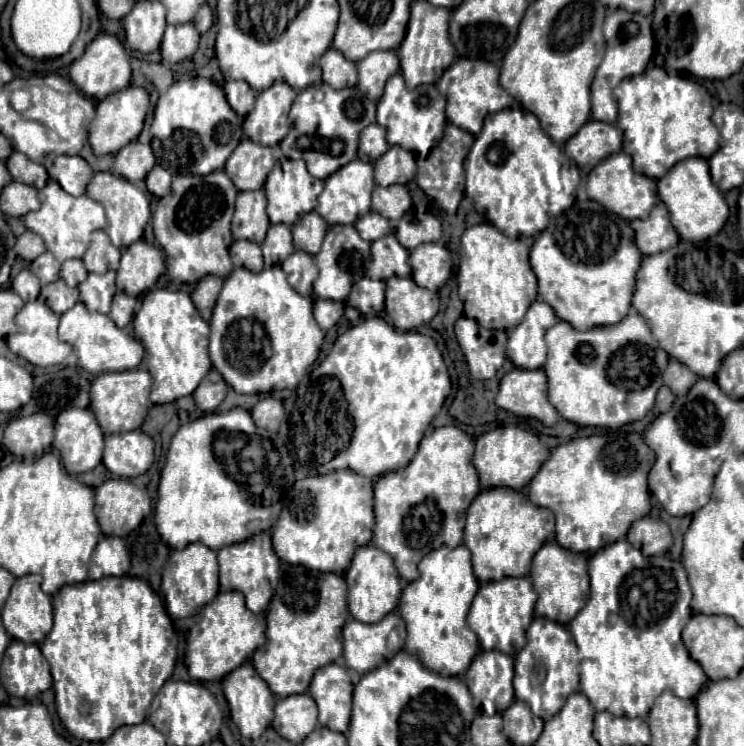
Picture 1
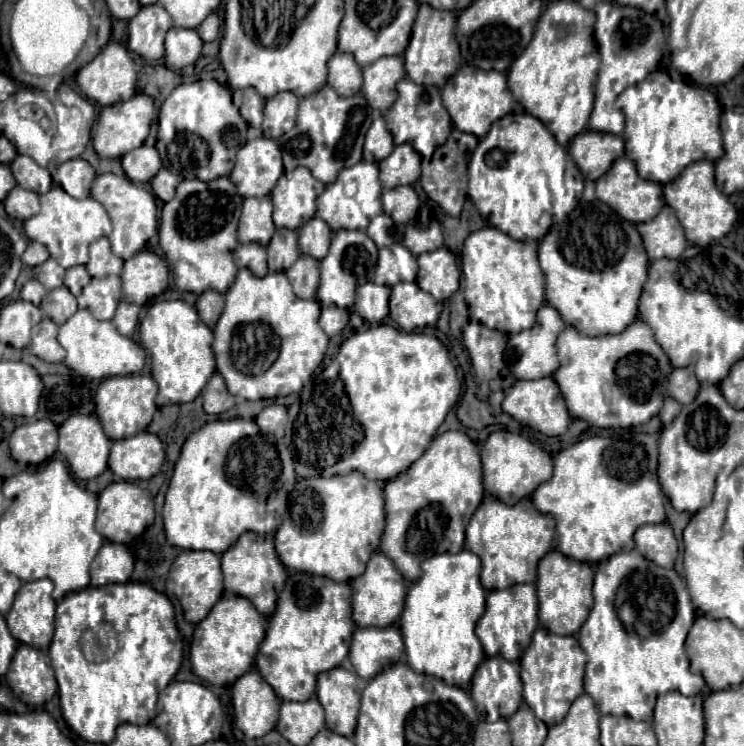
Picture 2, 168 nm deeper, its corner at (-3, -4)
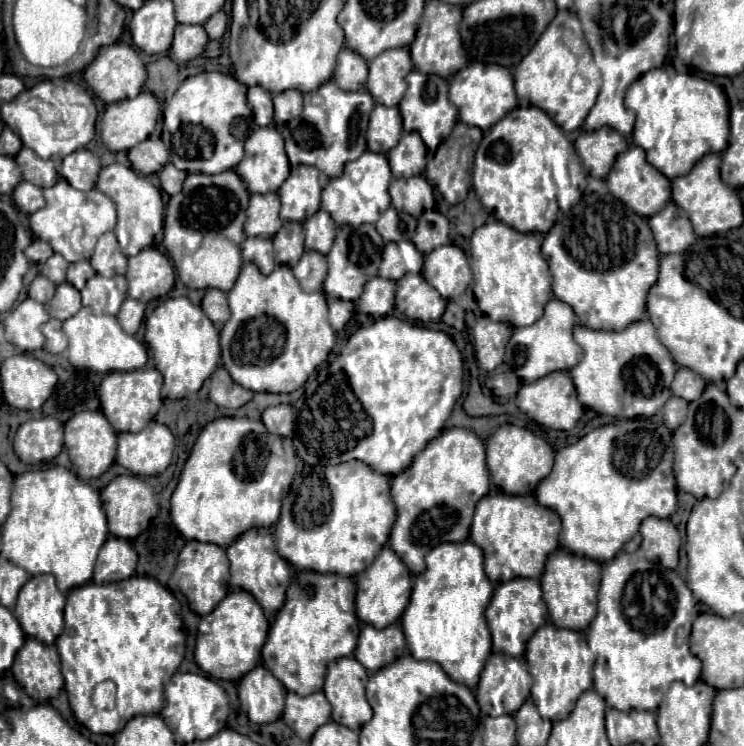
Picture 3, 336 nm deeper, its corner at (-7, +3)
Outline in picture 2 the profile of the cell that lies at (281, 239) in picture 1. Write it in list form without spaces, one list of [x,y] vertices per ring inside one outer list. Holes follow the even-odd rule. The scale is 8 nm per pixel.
[[[277,229],[271,243],[267,245],[267,255],[269,255],[269,271],[271,273],[289,269],[299,257],[297,231]]]

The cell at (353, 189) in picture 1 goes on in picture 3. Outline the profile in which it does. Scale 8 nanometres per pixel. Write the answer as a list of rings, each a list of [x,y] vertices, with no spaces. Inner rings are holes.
[[[371,150],[363,152],[359,160],[347,162],[345,172],[339,178],[331,178],[321,194],[321,208],[331,214],[337,226],[345,224],[360,226],[379,220],[379,212],[385,212],[391,206],[391,196],[387,186],[391,182],[391,168],[385,154],[375,154]]]

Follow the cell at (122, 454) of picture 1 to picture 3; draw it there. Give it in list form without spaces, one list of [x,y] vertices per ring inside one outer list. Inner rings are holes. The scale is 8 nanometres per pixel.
[[[151,422],[135,434],[119,434],[115,462],[137,476],[157,476],[167,470],[173,460],[175,438],[165,424]]]

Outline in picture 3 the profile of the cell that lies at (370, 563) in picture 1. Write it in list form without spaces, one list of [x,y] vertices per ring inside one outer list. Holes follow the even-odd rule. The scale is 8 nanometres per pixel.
[[[385,546],[375,562],[357,576],[357,618],[365,624],[375,624],[375,628],[387,628],[387,624],[395,624],[411,596],[411,572],[407,566],[395,556],[395,552]]]

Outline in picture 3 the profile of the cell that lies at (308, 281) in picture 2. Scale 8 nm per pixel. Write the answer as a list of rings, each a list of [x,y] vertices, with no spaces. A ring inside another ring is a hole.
[[[305,252],[293,274],[305,292],[321,292],[323,280],[327,278],[327,258],[319,252]]]

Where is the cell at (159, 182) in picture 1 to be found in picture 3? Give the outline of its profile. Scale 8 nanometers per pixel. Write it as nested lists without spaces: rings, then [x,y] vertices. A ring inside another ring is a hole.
[[[171,162],[159,172],[159,180],[161,180],[161,188],[173,196],[173,194],[179,194],[181,188],[183,188],[183,180],[187,178],[187,172],[183,170],[177,170]]]

